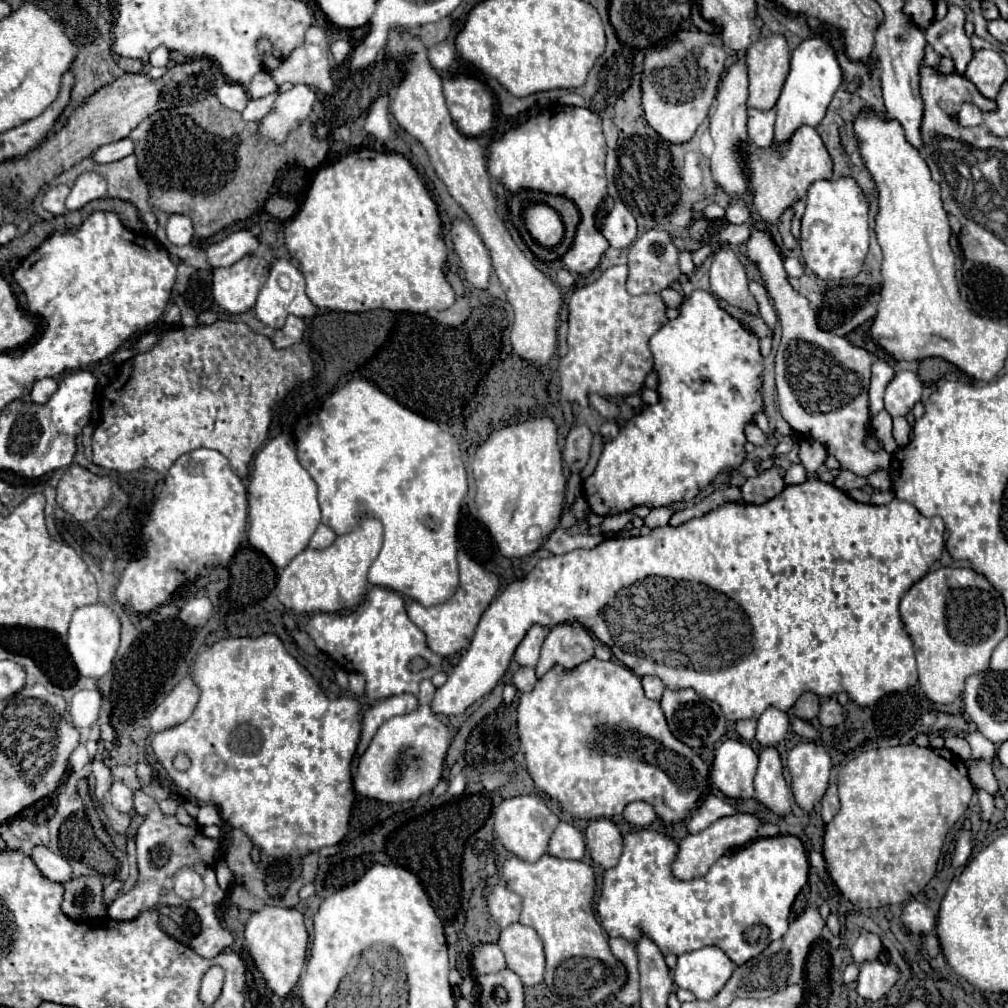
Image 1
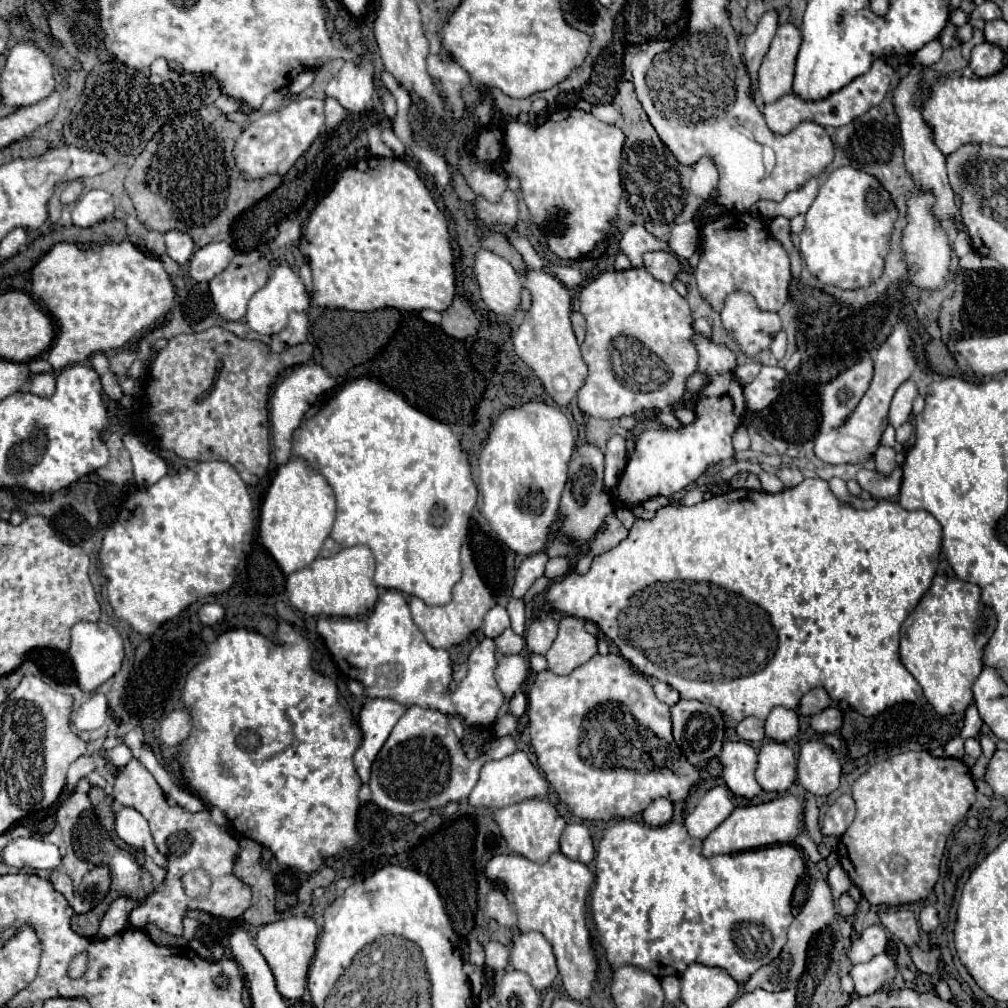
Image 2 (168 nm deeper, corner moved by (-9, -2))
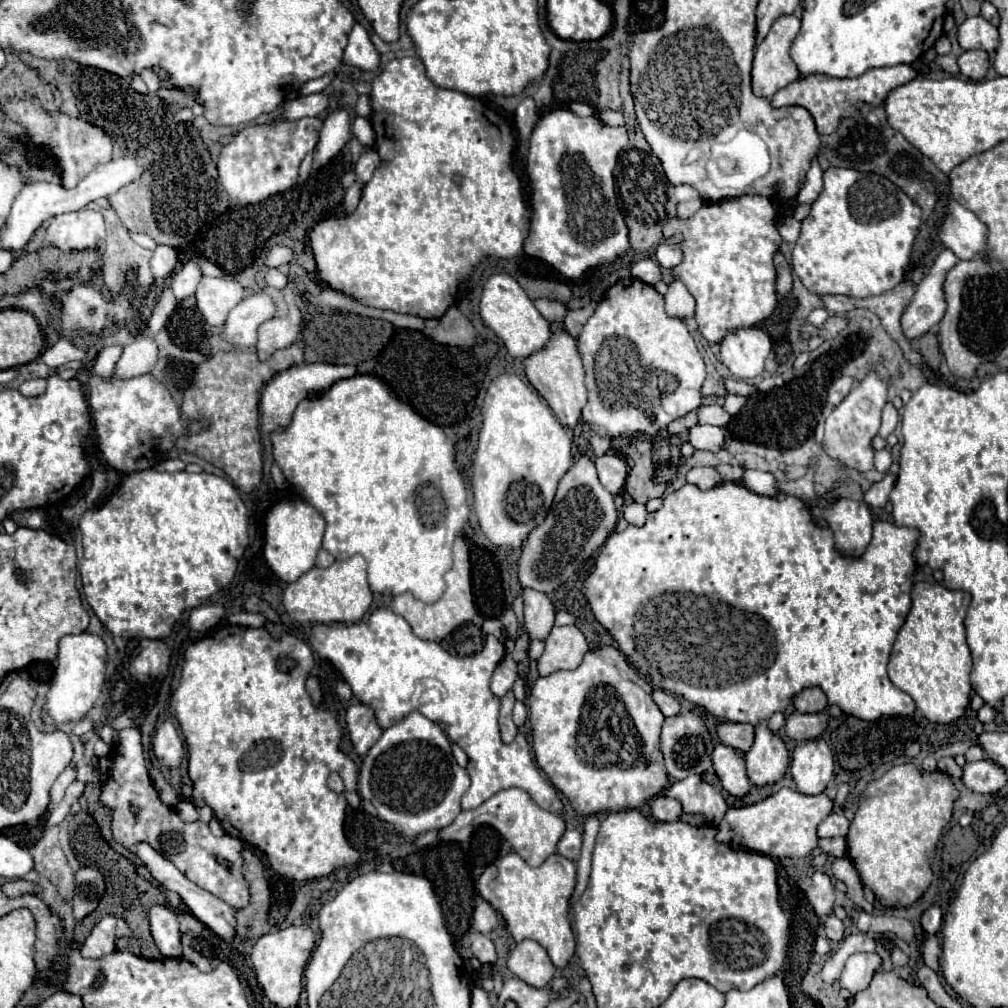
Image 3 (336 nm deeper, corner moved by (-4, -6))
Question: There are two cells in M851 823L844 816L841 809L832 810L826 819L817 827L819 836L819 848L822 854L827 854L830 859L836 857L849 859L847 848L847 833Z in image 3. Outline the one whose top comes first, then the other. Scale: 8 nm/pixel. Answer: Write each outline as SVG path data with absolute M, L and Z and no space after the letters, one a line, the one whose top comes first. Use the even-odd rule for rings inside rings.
M835 809L820 822L817 834L819 838L841 838L841 836L847 836L849 825L851 823L844 816L843 810Z
M841 836L841 838L819 838L819 848L822 850L822 854L827 854L830 859L834 857L849 859L847 836Z

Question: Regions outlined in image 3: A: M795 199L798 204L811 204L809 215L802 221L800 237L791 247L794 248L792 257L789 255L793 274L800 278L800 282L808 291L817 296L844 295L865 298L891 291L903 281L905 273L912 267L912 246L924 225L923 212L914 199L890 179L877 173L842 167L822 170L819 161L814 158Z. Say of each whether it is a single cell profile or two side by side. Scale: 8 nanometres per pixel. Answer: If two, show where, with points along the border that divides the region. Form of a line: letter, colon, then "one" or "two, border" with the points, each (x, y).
A: two, border (823, 170), (822, 188), (810, 203)

